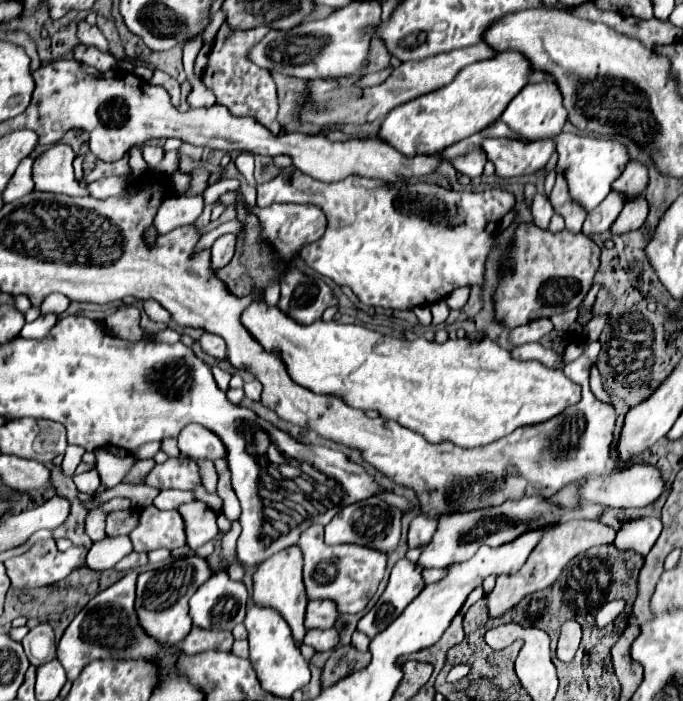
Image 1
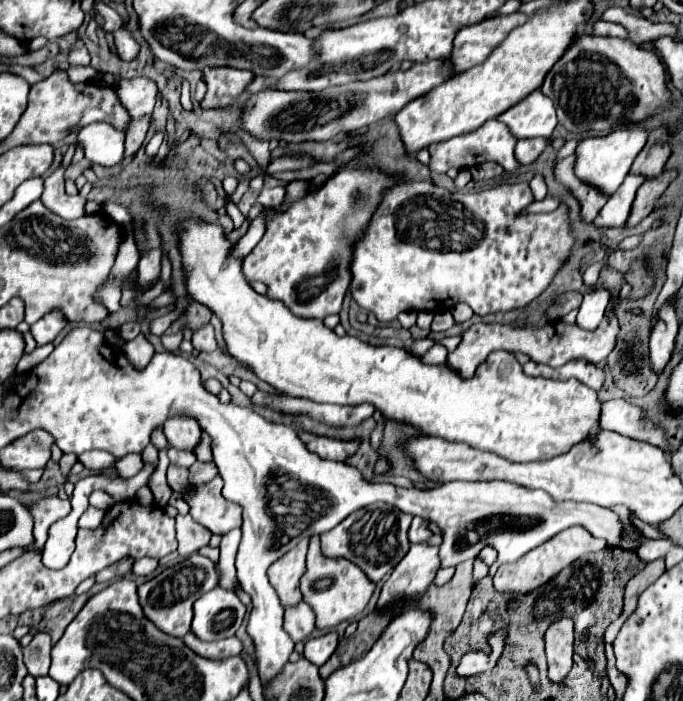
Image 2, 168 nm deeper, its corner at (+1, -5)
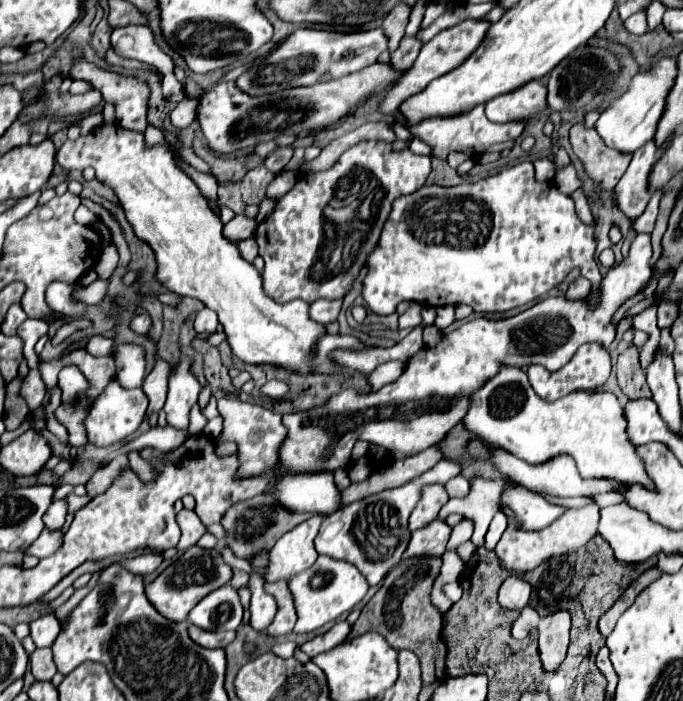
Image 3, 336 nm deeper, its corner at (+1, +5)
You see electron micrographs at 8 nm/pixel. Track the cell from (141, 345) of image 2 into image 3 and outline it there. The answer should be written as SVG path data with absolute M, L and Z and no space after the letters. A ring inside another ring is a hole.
M123 344L115 354L119 384L123 388L139 388L145 376L145 356L141 346Z

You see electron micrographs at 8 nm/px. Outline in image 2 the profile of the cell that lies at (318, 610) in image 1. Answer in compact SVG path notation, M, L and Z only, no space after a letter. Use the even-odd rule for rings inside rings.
M305 602L285 610L285 630L293 642L301 642L315 632L315 612Z

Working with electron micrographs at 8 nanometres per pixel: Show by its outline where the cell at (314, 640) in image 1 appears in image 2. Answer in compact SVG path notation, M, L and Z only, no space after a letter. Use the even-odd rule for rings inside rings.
M331 630L323 636L317 636L305 642L305 658L321 666L335 652L335 648L337 648L337 634Z

